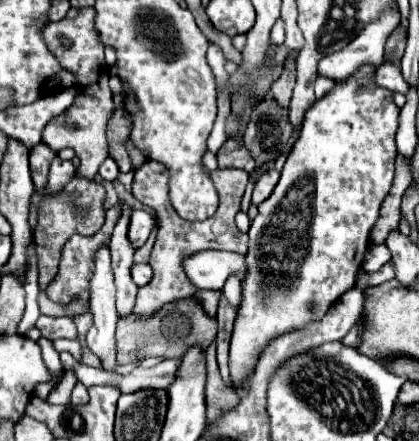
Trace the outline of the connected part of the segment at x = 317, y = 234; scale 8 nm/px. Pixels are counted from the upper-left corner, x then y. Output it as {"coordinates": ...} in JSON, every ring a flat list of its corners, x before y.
{"coordinates":[[362,68,354,80,336,82,334,90,306,112,300,136,286,158,274,192,258,204,258,216,248,230,250,240,246,276,242,280,242,302,236,310,230,342,230,378,232,388,240,394,246,392,256,362,274,338,300,330,308,322,318,322,344,292,354,288,354,278,370,246,370,230,378,220,382,200,394,180,394,158,398,154,394,138,400,108,394,104,390,90,372,82,374,70,376,68]]}

